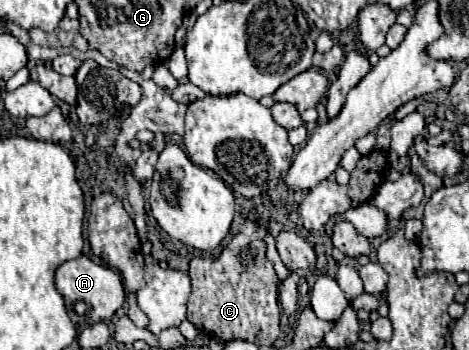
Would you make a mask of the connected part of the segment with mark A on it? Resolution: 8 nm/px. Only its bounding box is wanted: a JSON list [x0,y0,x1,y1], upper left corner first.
[56,254,126,326]

